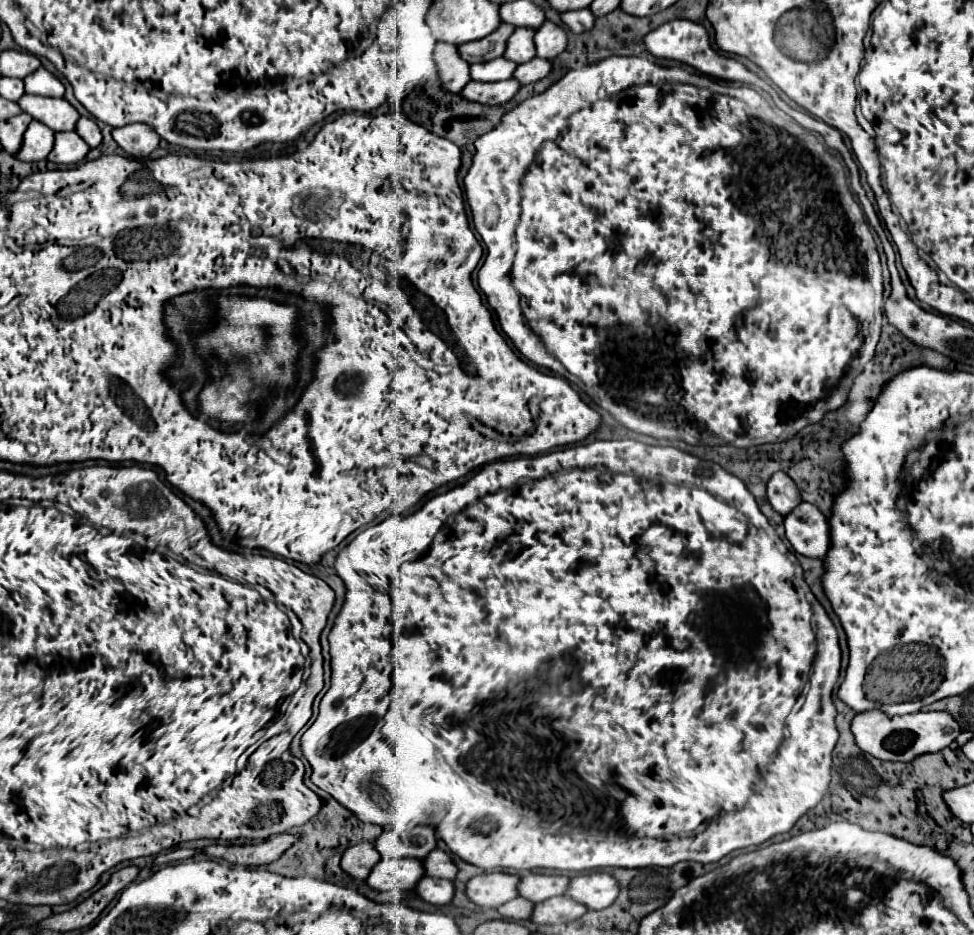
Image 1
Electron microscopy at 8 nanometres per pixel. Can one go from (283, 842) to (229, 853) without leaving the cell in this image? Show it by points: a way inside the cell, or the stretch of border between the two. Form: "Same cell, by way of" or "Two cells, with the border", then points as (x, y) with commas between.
Same cell, by way of (276, 843)

